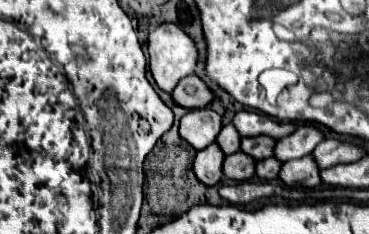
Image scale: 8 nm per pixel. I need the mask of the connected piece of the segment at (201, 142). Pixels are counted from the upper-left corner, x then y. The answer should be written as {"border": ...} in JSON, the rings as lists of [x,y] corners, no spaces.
{"border":[[[199,108],[189,110],[179,124],[179,134],[183,140],[187,140],[195,150],[207,148],[217,140],[217,132],[221,132],[221,116],[215,110]]]}

